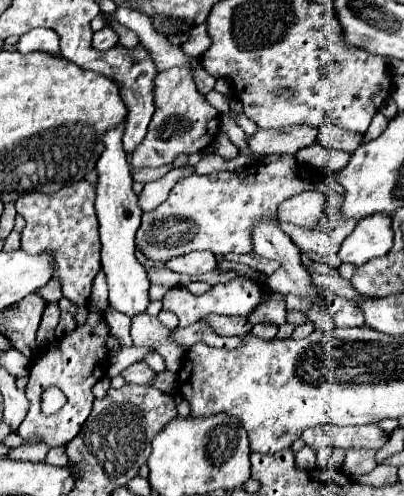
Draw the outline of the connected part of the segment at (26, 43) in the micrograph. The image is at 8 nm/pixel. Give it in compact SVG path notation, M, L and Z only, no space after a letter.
M31 29L23 33L17 41L19 53L31 53L31 51L47 51L53 55L59 55L59 39L55 31L49 29Z

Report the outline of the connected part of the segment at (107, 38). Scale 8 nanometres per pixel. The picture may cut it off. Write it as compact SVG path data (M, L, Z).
M103 27L101 31L97 31L97 33L93 35L93 47L99 49L99 51L111 49L113 45L117 45L117 41L119 41L117 33L115 33L113 29L109 29L109 27Z

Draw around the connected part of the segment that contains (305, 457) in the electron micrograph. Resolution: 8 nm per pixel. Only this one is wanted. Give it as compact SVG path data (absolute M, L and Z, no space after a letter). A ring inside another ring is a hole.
M303 447L301 451L295 453L295 465L299 469L313 469L317 465L315 461L315 451L311 447Z

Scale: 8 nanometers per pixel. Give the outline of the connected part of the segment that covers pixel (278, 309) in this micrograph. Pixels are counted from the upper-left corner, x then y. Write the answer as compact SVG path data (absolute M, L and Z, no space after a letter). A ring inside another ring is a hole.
M273 297L269 299L269 303L265 303L265 307L257 307L259 311L255 311L253 315L249 315L249 321L251 325L257 325L257 323L263 323L263 325L285 325L287 323L287 311L285 311L285 305L281 303L281 299Z

